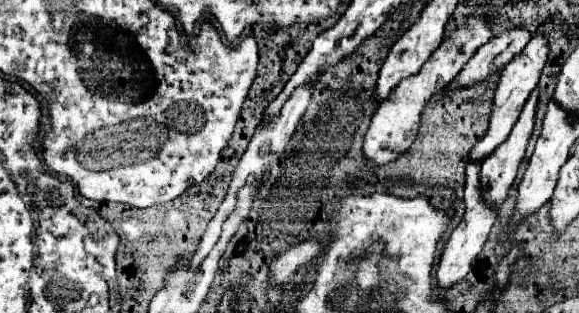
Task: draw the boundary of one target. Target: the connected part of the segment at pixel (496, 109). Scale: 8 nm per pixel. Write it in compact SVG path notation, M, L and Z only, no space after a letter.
M540 34L540 36L532 36L532 40L526 44L526 48L504 66L504 70L500 74L500 80L498 80L496 96L494 96L494 106L492 106L492 118L490 118L488 132L472 148L470 162L484 160L490 152L494 152L508 138L512 126L516 124L516 120L518 120L518 116L520 116L530 92L532 92L532 88L536 88L536 84L538 84L538 78L540 78L540 72L546 64L546 58L548 58L548 40L544 40L544 34Z

